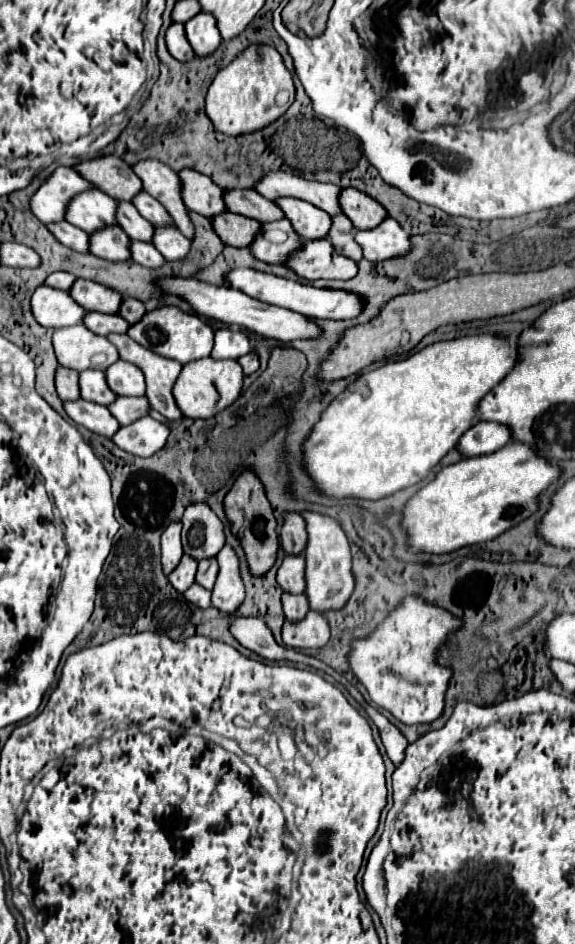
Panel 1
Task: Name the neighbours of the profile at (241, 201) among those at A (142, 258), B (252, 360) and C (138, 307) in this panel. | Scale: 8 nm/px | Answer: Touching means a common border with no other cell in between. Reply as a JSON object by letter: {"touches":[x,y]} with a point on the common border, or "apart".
{"A":"apart","B":"apart","C":"apart"}

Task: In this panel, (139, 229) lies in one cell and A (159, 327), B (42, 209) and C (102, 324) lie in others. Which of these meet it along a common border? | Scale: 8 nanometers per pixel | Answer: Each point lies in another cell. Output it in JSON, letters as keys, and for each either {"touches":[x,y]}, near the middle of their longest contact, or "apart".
{"A":"apart","B":"apart","C":"apart"}

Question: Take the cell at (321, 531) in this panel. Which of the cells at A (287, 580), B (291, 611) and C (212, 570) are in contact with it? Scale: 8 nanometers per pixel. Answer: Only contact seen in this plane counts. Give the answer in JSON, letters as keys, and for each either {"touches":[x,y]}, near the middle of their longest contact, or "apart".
{"A":{"touches":[304,571]},"B":{"touches":[307,598]},"C":"apart"}

